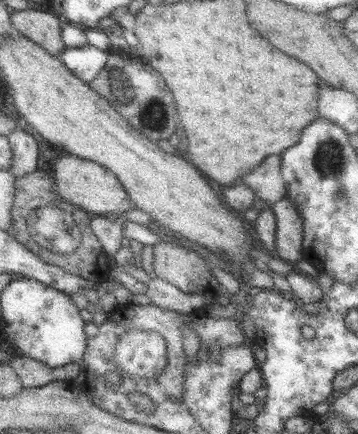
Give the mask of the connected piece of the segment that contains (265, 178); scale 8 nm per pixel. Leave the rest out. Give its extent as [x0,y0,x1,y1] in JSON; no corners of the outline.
[240,155,289,205]

